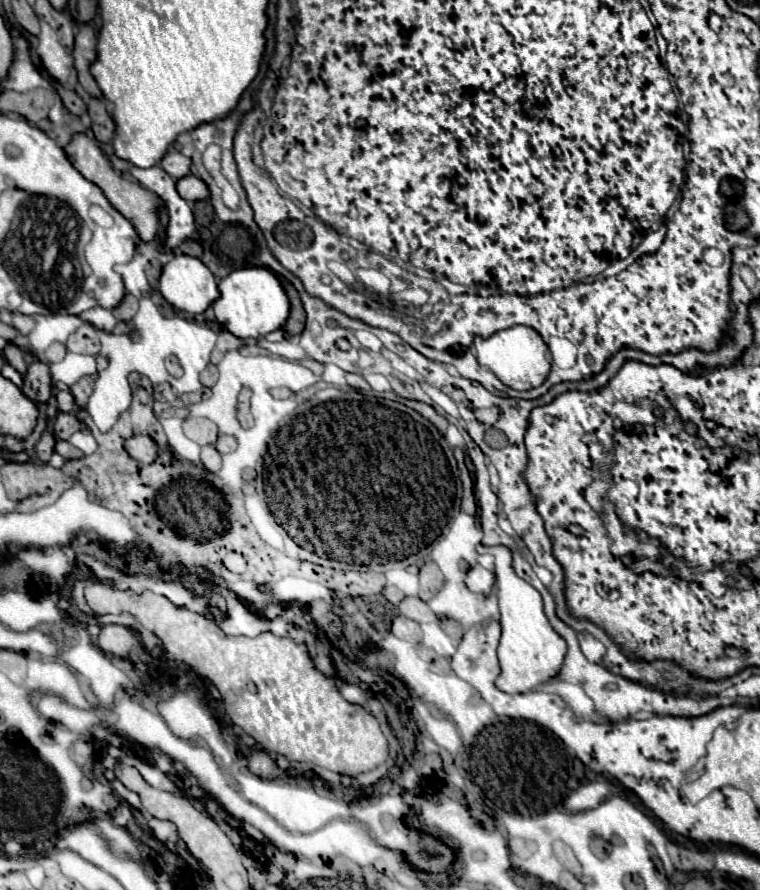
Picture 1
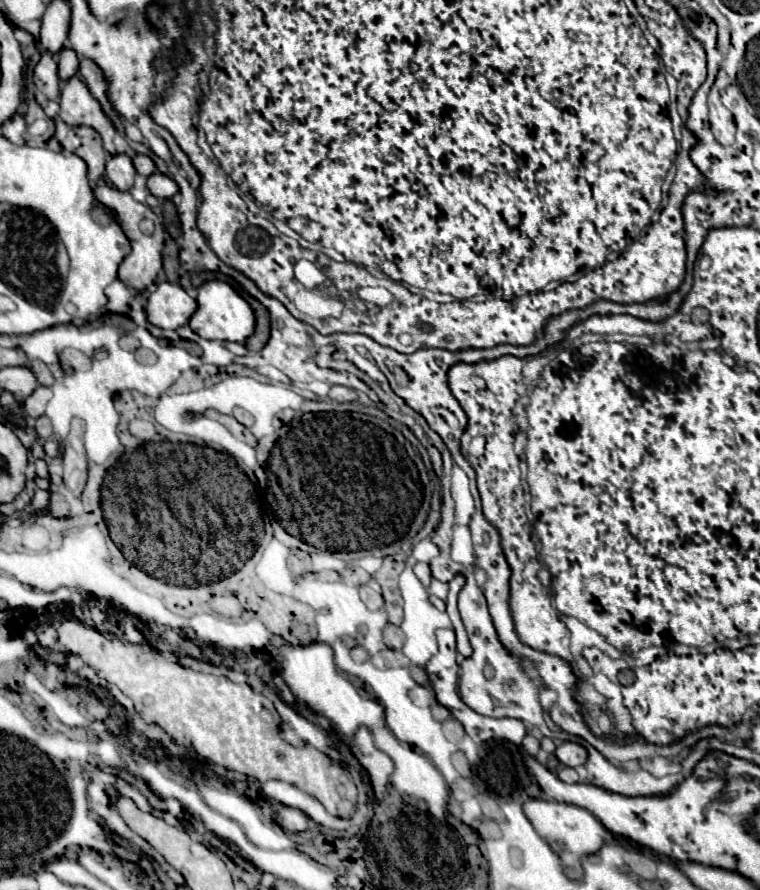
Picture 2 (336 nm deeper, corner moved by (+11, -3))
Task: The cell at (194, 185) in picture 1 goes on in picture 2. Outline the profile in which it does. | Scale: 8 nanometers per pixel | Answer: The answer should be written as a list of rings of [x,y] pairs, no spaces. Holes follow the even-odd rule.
[[[154,172],[152,176],[148,176],[146,188],[148,188],[148,192],[152,192],[152,196],[162,198],[162,200],[168,200],[178,194],[178,184],[160,172]]]

